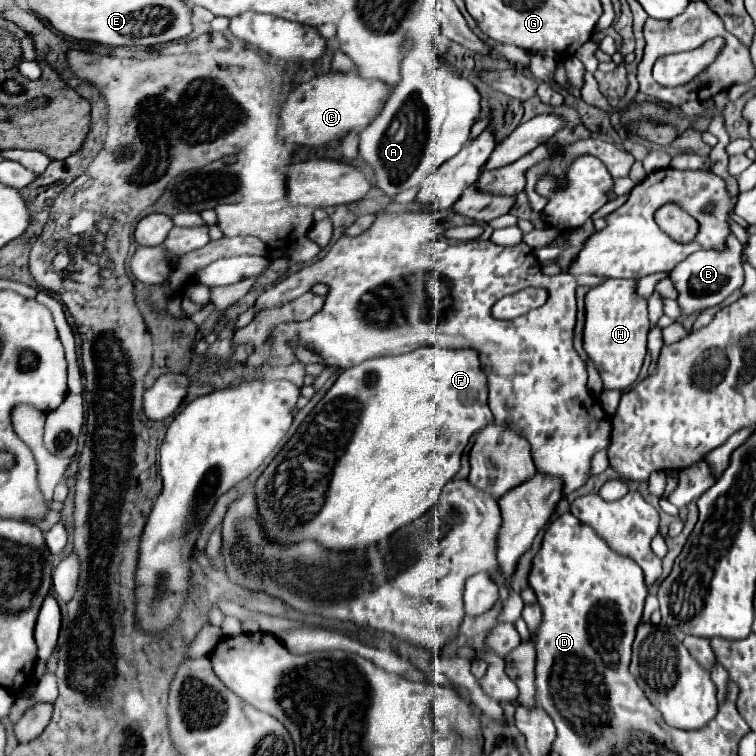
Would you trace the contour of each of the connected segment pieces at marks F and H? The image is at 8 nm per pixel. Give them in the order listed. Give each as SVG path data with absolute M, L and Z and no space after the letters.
M419 348L409 354L401 356L385 356L385 358L371 358L363 364L357 364L349 370L343 370L331 390L321 398L321 402L313 408L313 412L301 422L297 432L291 436L291 440L285 444L285 448L279 450L275 460L263 470L255 484L261 522L271 540L293 544L297 540L313 538L325 548L341 550L341 548L367 548L369 544L379 542L385 536L391 536L397 528L409 524L413 518L425 514L433 504L437 504L443 486L459 472L461 468L461 454L467 448L471 436L481 432L489 426L493 420L493 414L487 404L487 380L481 372L479 356L471 348L467 350L437 350L437 348Z
M605 280L605 284L595 286L585 298L585 334L583 348L587 356L595 362L595 368L603 380L605 390L627 390L635 384L643 358L647 354L647 302L635 292L635 280Z

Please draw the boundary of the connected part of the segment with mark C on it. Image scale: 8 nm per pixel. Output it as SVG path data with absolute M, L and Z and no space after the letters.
M357 70L347 74L321 74L297 86L281 108L279 134L287 142L319 148L341 140L351 130L363 130L379 114L385 100L385 84L377 80L361 80Z

